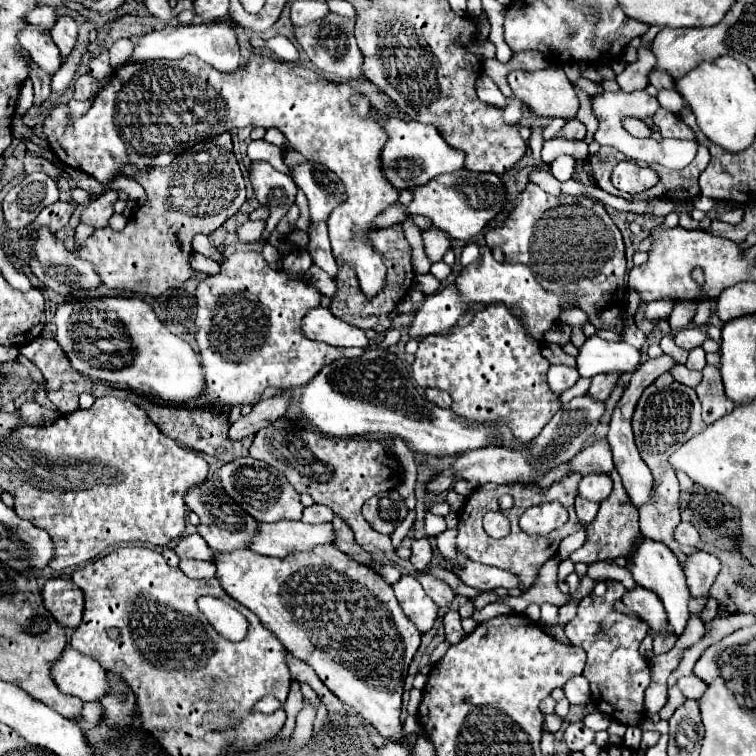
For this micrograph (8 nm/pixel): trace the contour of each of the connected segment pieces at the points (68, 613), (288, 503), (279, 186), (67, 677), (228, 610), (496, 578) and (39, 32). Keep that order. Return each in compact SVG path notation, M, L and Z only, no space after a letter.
M49 578L43 588L43 604L65 628L77 628L83 616L83 592L71 578Z
M251 456L237 458L219 468L219 480L223 490L255 520L259 522L279 522L279 520L301 520L303 504L299 502L297 490L287 482L283 472L273 470L265 460L255 460Z
M253 162L251 166L251 184L255 188L255 196L269 210L267 232L275 230L279 220L287 214L287 210L295 202L297 186L291 176L277 172L267 162Z
M69 646L65 648L57 664L53 664L51 676L61 692L77 696L85 702L101 700L101 696L109 692L109 680L105 680L105 670L97 666L97 660Z
M202 596L197 599L197 605L209 620L209 624L227 640L241 642L247 636L247 628L249 628L247 620L243 618L241 612L237 612L229 604L212 596Z
M467 560L461 568L461 576L459 576L467 586L477 588L477 590L493 590L493 588L507 588L507 590L519 590L521 582L517 580L517 576L513 576L511 572L493 568L493 566L483 566L477 562Z
M25 28L19 36L19 42L23 48L29 48L31 60L45 70L49 76L53 76L59 66L61 66L61 56L59 56L59 48L55 46L55 42L51 40L49 30L43 28Z

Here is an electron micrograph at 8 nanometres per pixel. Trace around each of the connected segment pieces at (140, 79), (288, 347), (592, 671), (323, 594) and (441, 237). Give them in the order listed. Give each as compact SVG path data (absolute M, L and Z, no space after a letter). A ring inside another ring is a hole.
M255 54L249 64L235 74L217 72L213 66L205 64L197 56L185 56L181 60L149 60L141 64L125 64L113 72L111 84L103 88L89 112L77 120L69 120L65 116L65 104L59 104L51 110L51 114L45 118L45 136L49 140L49 146L53 154L67 166L77 168L99 180L101 184L109 184L117 174L123 172L125 166L133 166L137 170L143 168L165 168L169 166L177 154L185 152L193 144L207 140L211 136L229 132L233 128L245 128L245 126L263 126L271 128L277 126L285 134L291 148L301 152L307 160L315 160L317 164L327 166L333 170L347 188L347 200L333 210L333 214L327 220L329 226L329 238L333 256L337 262L351 264L361 292L371 298L381 288L385 288L385 276L387 268L381 260L381 254L371 246L369 234L377 228L373 222L375 218L389 206L397 202L399 190L395 190L381 174L381 148L387 140L387 134L383 132L379 124L379 112L371 110L367 118L359 118L353 112L353 106L349 104L349 96L353 94L353 88L349 84L335 86L333 82L317 76L313 70L301 68L301 66L289 66L285 62L277 62L271 58L263 58Z
M233 244L233 252L227 254L221 262L221 272L203 278L197 286L195 298L195 338L207 380L205 404L219 412L229 412L231 408L249 408L269 388L275 388L277 392L293 392L301 384L309 382L327 362L339 356L359 358L365 352L359 347L334 347L305 338L305 334L301 332L301 320L309 310L321 304L321 292L315 286L309 286L309 282L305 282L303 278L293 278L285 270L271 268L265 262L263 254L249 248L249 244Z
M609 582L607 594L603 598L597 598L593 594L585 596L579 602L577 616L565 626L565 636L573 646L579 646L587 652L583 676L591 684L593 704L625 726L639 726L639 722L647 716L643 692L649 686L649 664L639 654L639 644L647 636L649 626L641 618L615 610L615 602L621 600L625 590L627 588L621 582ZM597 630L605 630L605 638L593 638Z
M325 544L325 546L317 546L313 550L305 550L305 552L293 552L285 558L269 558L269 556L261 556L255 554L251 550L241 550L241 552L231 552L231 554L215 554L215 564L217 564L217 578L223 586L223 590L235 598L237 602L241 602L243 606L247 606L251 612L257 614L257 618L261 620L261 624L273 632L277 636L277 640L287 648L287 652L291 652L295 658L307 662L317 676L323 680L323 684L347 706L351 706L357 714L361 714L371 726L377 728L377 732L389 740L403 740L405 736L401 734L401 722L399 722L399 714L401 714L401 694L403 694L403 682L407 676L407 668L421 644L421 632L417 630L415 624L411 624L411 620L405 616L405 612L401 612L401 606L397 604L397 598L393 594L393 588L369 566L355 562L353 558L349 558L345 552L337 550L333 544Z
M437 226L421 230L421 234L425 242L425 252L431 262L439 262L451 250L451 236L447 232L441 232Z

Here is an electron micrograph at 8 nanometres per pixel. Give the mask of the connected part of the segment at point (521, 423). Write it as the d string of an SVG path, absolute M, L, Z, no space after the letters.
M491 304L485 310L477 312L469 326L459 328L445 336L427 336L419 342L419 350L413 362L413 378L423 388L441 388L451 394L453 406L451 410L459 416L471 418L475 422L491 422L503 418L513 430L517 440L533 440L543 426L553 418L553 414L561 408L559 396L553 394L547 386L547 370L549 362L543 358L539 342L525 336L525 328L517 316L513 316L503 304Z

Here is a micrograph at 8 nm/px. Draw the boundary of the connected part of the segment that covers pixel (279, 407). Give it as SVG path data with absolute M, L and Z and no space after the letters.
M289 394L283 396L273 396L267 400L257 402L247 414L243 414L237 422L231 424L229 428L229 440L241 440L245 436L257 434L257 430L273 424L277 418L285 414L289 406Z

